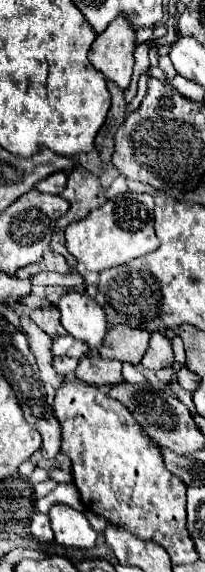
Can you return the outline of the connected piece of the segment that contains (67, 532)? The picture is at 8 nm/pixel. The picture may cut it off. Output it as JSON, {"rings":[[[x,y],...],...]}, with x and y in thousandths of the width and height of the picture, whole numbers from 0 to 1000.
{"rings":[[[268,879],[249,883],[239,907],[288,953],[356,960],[434,960],[463,953],[463,928],[444,925],[424,904],[376,890],[317,879]]]}

